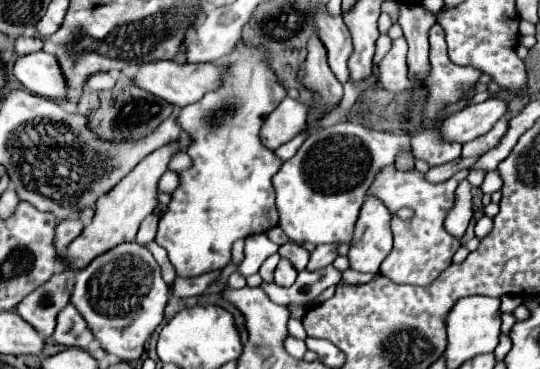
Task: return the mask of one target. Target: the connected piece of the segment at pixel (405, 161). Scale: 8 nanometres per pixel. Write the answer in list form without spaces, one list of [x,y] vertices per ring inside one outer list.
[[[402,150],[401,152],[398,152],[398,156],[396,156],[396,160],[394,160],[394,166],[400,170],[412,170],[414,165],[414,156],[413,154],[408,150]]]

